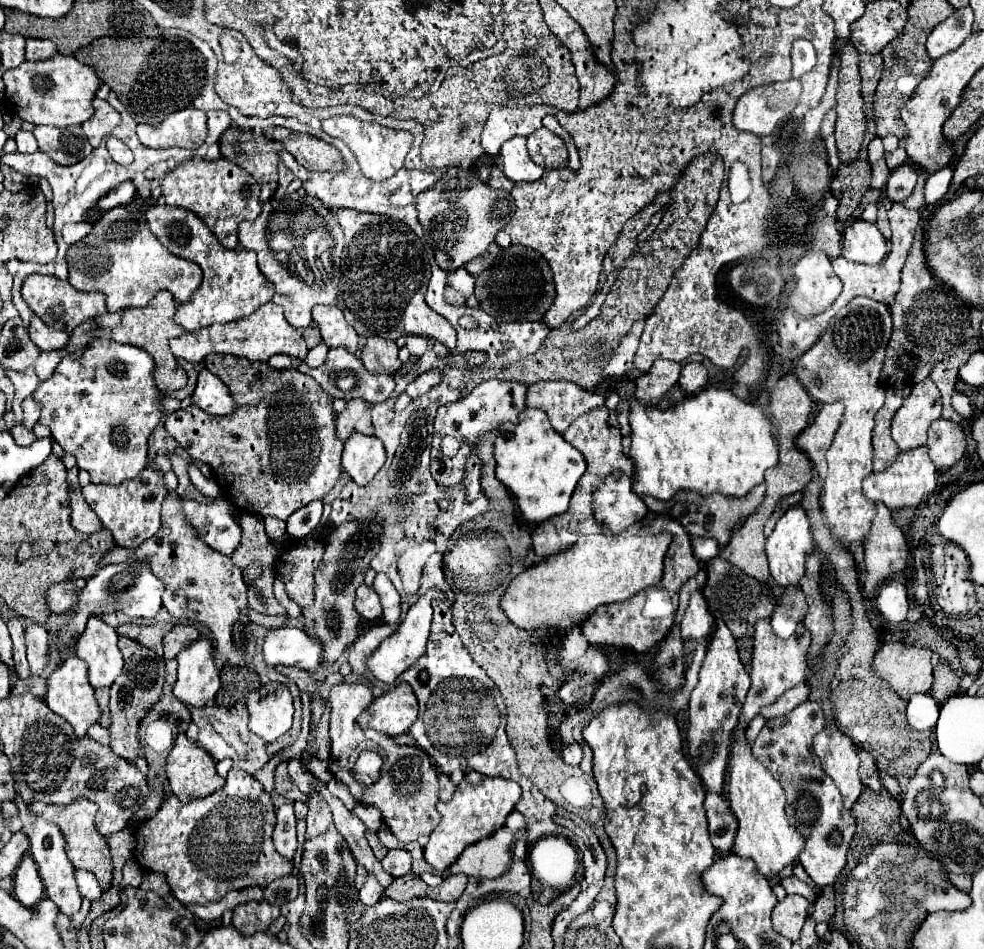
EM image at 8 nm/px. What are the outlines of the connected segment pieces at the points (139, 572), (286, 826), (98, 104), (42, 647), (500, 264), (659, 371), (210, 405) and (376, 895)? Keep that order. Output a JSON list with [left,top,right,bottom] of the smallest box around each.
[[58,560,164,650],[274,804,296,858],[82,98,122,148],[26,624,48,676],[474,246,554,322],[636,360,680,406],[192,368,236,416],[360,874,384,906]]

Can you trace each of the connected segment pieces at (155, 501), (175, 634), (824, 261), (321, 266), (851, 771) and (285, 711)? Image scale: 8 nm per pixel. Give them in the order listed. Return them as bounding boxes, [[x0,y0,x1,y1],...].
[[82,468,168,548],[164,626,200,658],[786,252,842,316],[238,194,344,328],[813,724,862,810],[244,682,292,742]]

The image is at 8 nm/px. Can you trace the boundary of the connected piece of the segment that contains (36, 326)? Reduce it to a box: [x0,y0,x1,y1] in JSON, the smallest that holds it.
[28,316,68,350]

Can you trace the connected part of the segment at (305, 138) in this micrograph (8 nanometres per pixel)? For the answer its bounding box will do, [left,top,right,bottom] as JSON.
[274,128,344,172]

